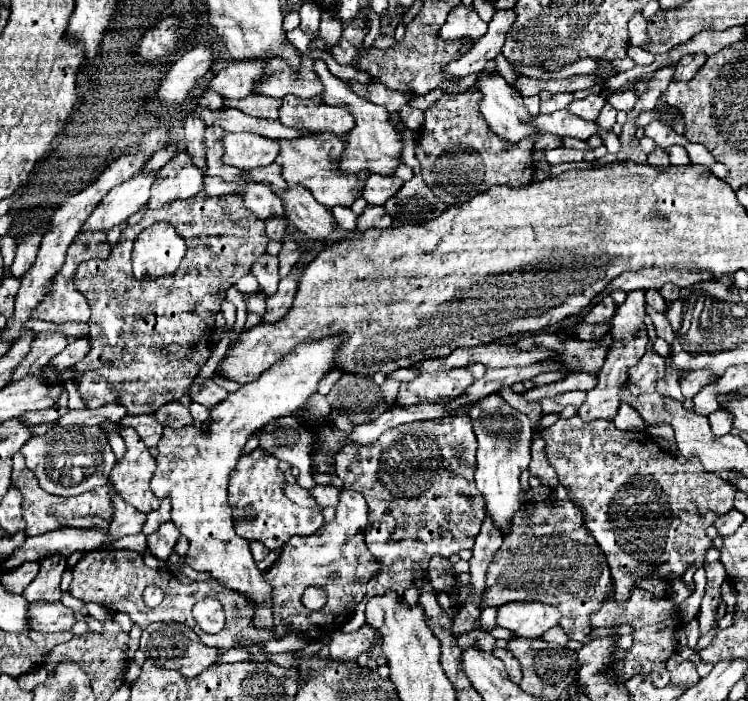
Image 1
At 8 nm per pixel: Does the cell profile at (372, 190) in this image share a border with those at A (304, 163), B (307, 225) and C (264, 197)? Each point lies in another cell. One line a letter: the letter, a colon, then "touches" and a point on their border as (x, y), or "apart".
A: touches (363, 189)
B: apart
C: apart

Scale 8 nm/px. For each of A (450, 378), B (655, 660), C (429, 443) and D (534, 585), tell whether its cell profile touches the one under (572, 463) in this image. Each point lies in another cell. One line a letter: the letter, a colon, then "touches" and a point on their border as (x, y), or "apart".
A: apart
B: touches (626, 598)
C: apart
D: touches (595, 541)

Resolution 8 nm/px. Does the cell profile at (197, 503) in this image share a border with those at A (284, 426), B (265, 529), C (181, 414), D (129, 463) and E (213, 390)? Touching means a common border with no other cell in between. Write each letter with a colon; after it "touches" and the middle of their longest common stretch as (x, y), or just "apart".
A: touches (271, 420)
B: touches (229, 503)
C: touches (177, 428)
D: touches (151, 479)
E: touches (220, 402)

